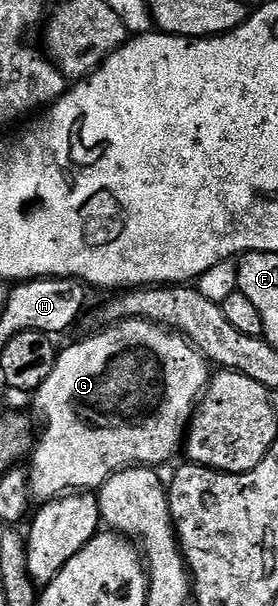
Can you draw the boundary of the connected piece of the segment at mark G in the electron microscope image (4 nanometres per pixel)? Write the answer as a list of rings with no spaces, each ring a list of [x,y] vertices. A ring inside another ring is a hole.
[[[124,319],[105,328],[99,335],[90,335],[87,339],[82,339],[79,343],[74,343],[71,347],[62,347],[57,352],[57,359],[52,373],[48,374],[47,380],[39,385],[37,391],[33,392],[34,407],[38,410],[38,415],[46,419],[46,424],[40,427],[40,434],[28,456],[28,470],[30,473],[29,494],[38,498],[39,504],[48,503],[59,495],[67,493],[90,493],[99,487],[103,487],[113,475],[118,471],[124,471],[127,467],[149,467],[151,469],[161,468],[161,463],[166,463],[174,454],[179,454],[184,443],[190,417],[194,413],[194,408],[198,406],[198,400],[202,398],[202,392],[206,389],[206,384],[210,381],[212,374],[211,364],[204,356],[193,347],[187,339],[182,338],[177,331],[169,331],[166,327],[161,327],[148,319]]]

